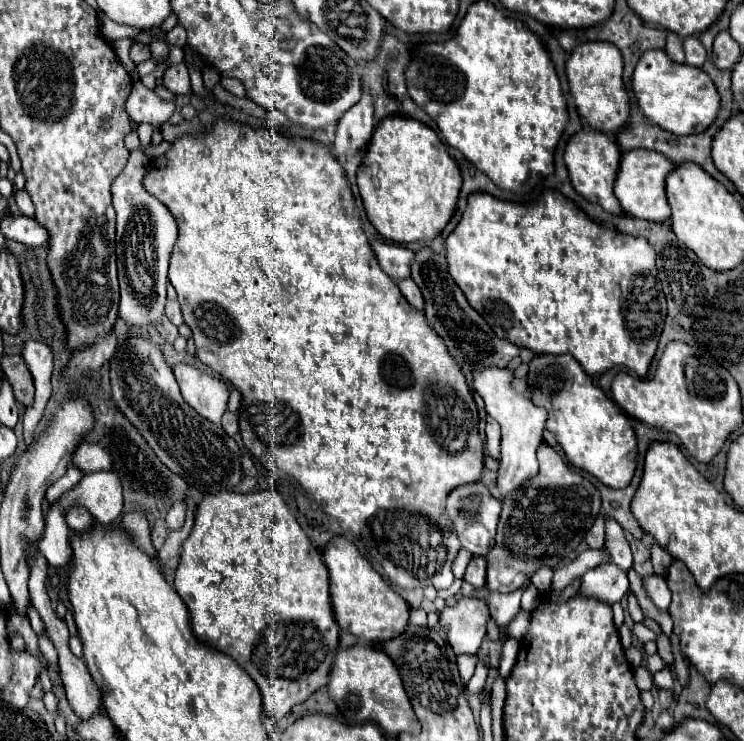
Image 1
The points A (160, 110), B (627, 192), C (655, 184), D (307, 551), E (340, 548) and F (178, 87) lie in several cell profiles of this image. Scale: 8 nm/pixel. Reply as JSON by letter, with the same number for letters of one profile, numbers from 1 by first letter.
{"A":1,"B":2,"C":2,"D":3,"E":4,"F":5}

